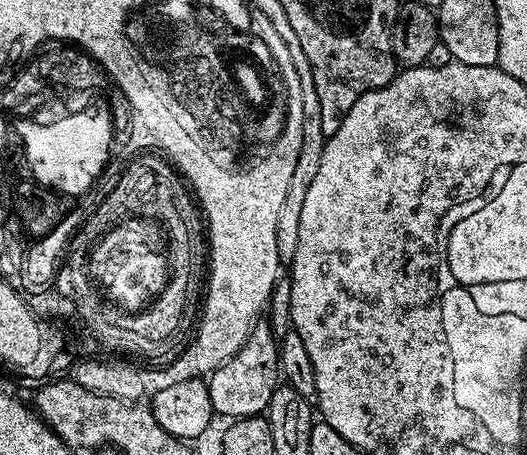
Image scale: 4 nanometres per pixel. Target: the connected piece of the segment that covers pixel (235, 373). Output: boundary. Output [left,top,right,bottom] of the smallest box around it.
[209,320,280,418]

